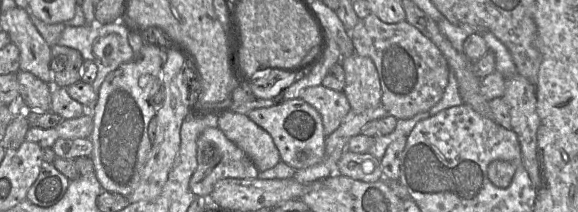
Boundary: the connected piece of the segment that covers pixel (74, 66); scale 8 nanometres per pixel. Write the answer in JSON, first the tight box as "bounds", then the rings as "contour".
{"bounds":[50,46,84,87],"contour":[[[67,46],[51,47],[50,69],[53,73],[53,87],[68,87],[81,81],[84,59],[79,51]]]}

